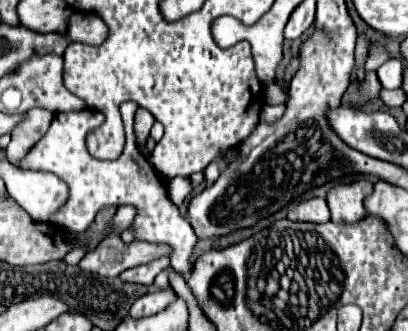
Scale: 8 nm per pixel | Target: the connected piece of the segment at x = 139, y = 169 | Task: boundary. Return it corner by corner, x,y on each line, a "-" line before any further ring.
130,100
120,106
122,122
126,128
126,146
124,146
124,152
120,154
120,158
98,160
88,154
86,136
88,136
88,132
92,132
104,124
104,114
100,114
98,110
86,108
82,112
58,114
58,122
50,124
50,130
32,148
28,158
24,158
24,164
20,164
20,168
54,172
68,184
70,198
68,198
64,210
60,210
60,214
56,214
56,218
50,218
50,222
68,228
68,232
84,232
92,224
96,212
102,206
108,206
108,204
136,206
138,214
136,214
136,220
132,222
132,226
136,230
136,238
146,240
146,242
156,242
156,244
168,244
172,248
172,252
168,254
172,268
176,272
180,272
184,278
190,278
190,274
192,274
190,256
194,252
198,238
196,238
192,226
188,224
188,220
184,220
180,216
178,208
170,202
166,188
160,184
160,176
156,174
156,170
152,170
150,162
136,146
136,138
134,138
134,130
132,130
136,108
138,108
136,102
130,102

